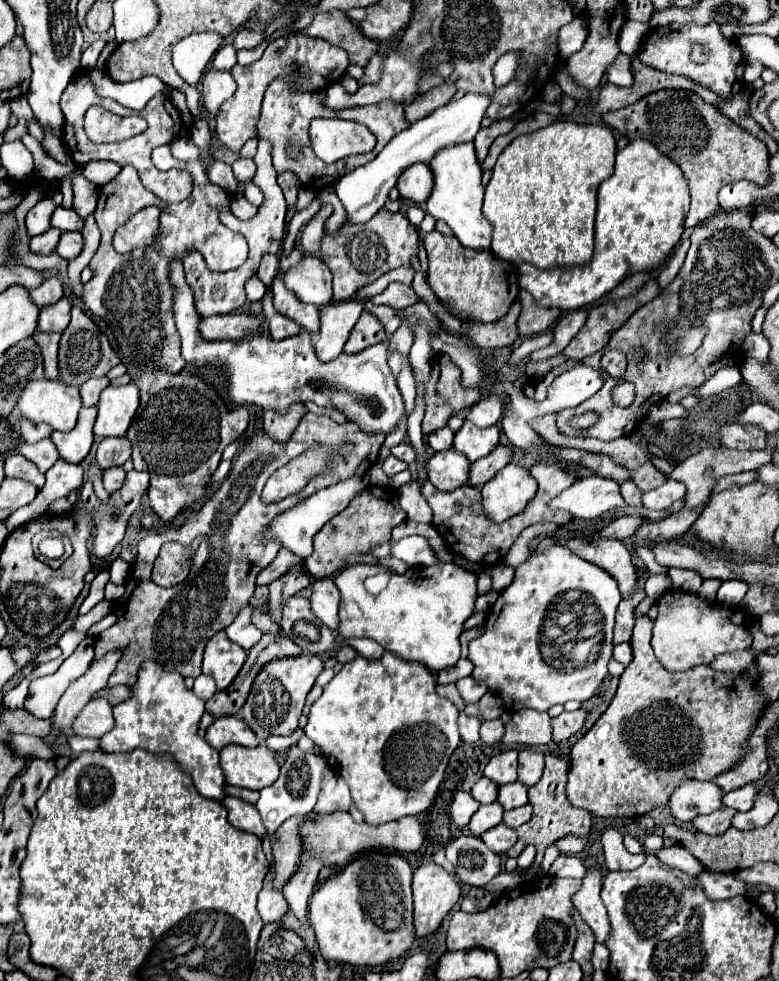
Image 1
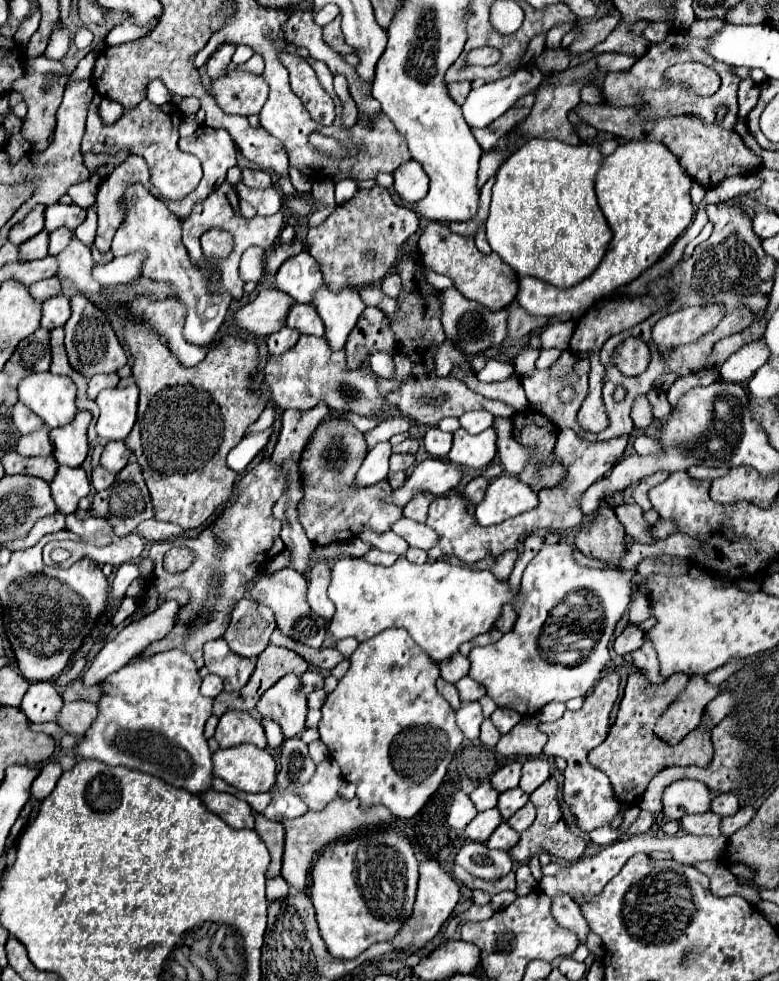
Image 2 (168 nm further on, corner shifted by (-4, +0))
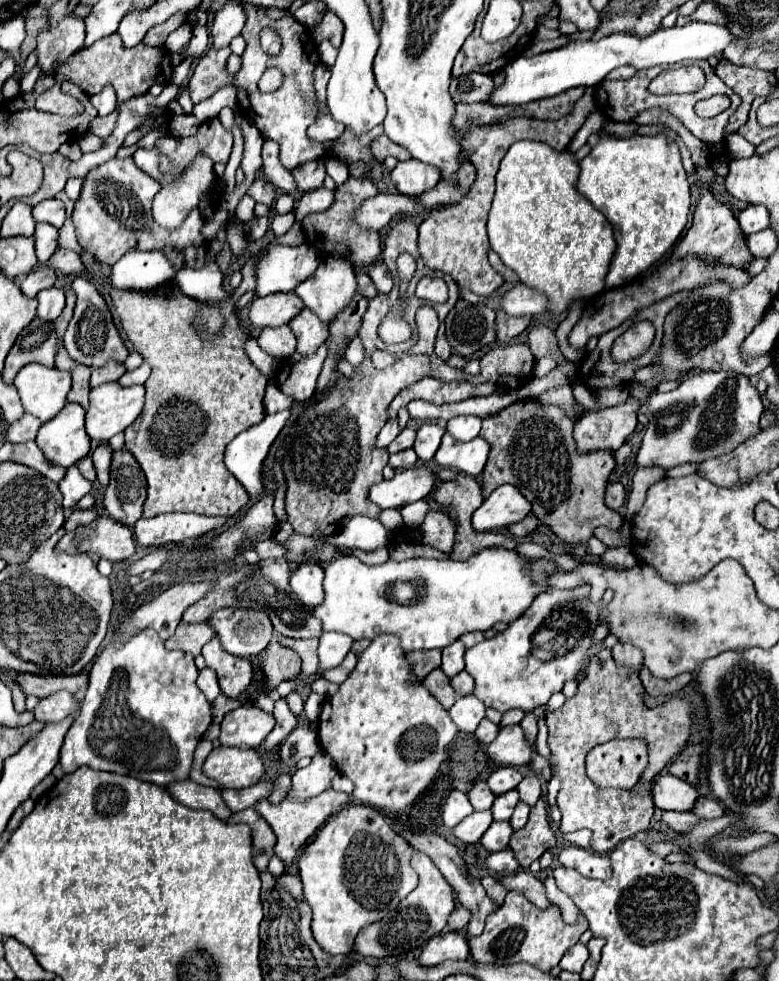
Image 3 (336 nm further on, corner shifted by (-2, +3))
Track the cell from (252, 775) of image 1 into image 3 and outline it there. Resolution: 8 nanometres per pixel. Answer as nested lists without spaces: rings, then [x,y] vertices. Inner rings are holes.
[[[214,748],[206,762],[204,774],[214,778],[222,788],[246,788],[262,780],[266,768],[254,748]]]

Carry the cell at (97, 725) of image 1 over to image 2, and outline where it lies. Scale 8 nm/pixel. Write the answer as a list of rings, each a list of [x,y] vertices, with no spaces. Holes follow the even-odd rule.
[[[78,699],[78,701],[70,701],[70,703],[62,705],[56,723],[66,733],[70,733],[74,737],[84,737],[84,733],[96,719],[96,713],[98,713],[98,707],[94,703]]]

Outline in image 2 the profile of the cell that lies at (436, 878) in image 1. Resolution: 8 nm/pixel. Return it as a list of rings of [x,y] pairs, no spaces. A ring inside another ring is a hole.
[[[422,861],[420,863],[420,881],[418,881],[418,893],[416,893],[416,903],[412,909],[412,915],[404,921],[404,927],[394,935],[394,939],[390,939],[390,943],[398,949],[404,951],[408,947],[424,947],[428,941],[432,941],[440,927],[448,921],[448,917],[452,915],[456,903],[460,899],[460,889],[456,885],[456,881],[436,863],[436,861]]]

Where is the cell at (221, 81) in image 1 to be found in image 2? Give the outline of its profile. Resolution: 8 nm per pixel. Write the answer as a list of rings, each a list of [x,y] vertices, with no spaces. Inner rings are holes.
[[[226,41],[226,43],[222,43],[222,45],[212,53],[212,57],[210,57],[208,63],[206,63],[206,71],[208,71],[210,79],[218,79],[220,75],[226,73],[226,67],[230,65],[230,57],[232,57],[234,49],[236,49],[236,45]]]

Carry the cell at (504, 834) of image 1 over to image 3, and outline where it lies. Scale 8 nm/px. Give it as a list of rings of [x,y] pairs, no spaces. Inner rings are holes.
[[[492,822],[492,826],[486,830],[480,842],[488,852],[498,852],[498,850],[508,848],[510,836],[512,836],[510,822]]]

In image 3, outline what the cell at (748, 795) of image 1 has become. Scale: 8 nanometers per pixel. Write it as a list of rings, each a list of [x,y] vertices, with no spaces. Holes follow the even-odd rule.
[[[698,798],[696,806],[694,806],[694,814],[700,816],[700,818],[706,818],[706,820],[712,820],[712,818],[718,818],[718,816],[724,816],[726,814],[726,808],[716,800],[716,798]]]

